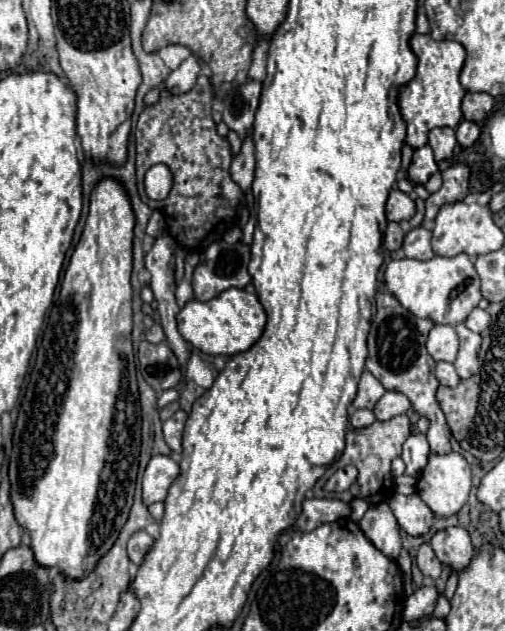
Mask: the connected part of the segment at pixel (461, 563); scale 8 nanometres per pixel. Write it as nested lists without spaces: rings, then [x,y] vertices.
[[[445,528],[431,538],[431,548],[441,564],[461,574],[475,556],[475,546],[465,528]]]

